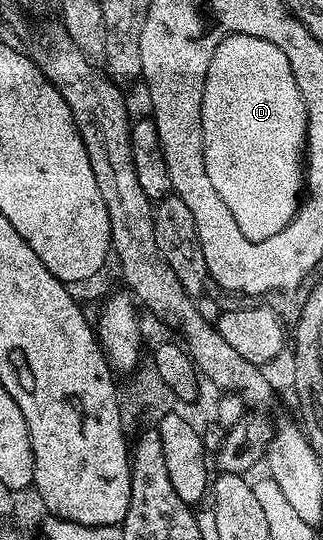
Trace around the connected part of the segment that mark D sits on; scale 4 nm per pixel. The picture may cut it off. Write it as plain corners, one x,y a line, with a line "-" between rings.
231,34
212,54
207,75
237,75
237,107
201,107
207,177
249,241
269,240
291,222
304,192
307,115
287,57
277,45
251,34

